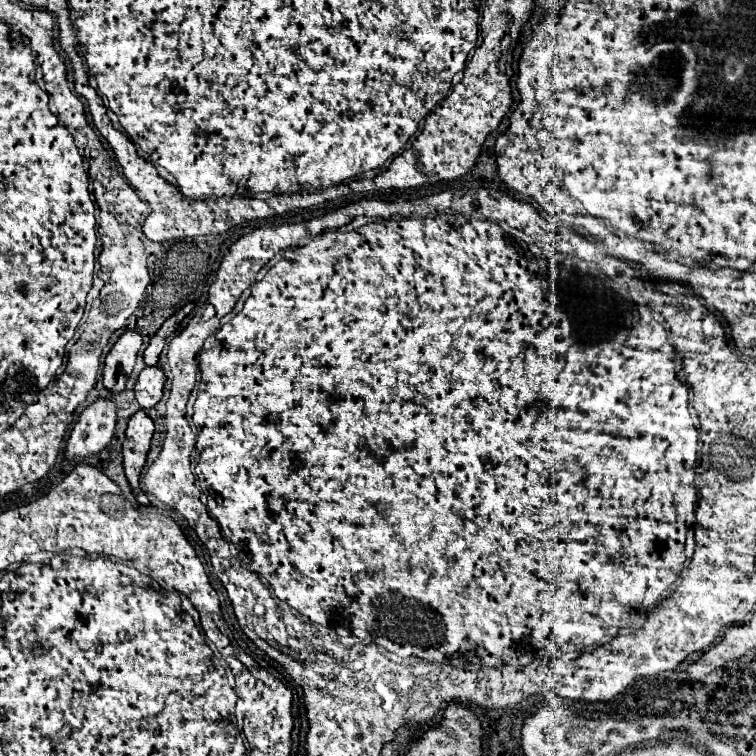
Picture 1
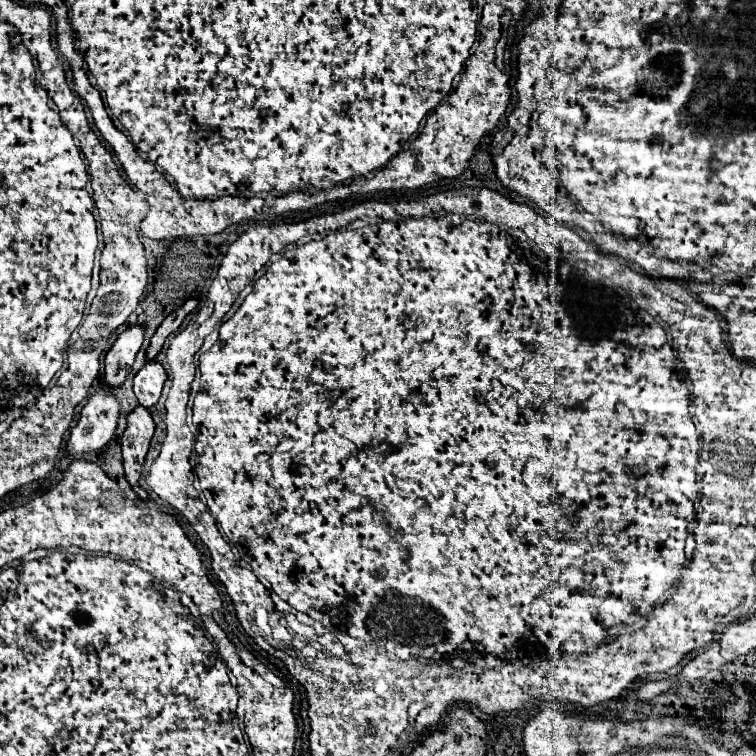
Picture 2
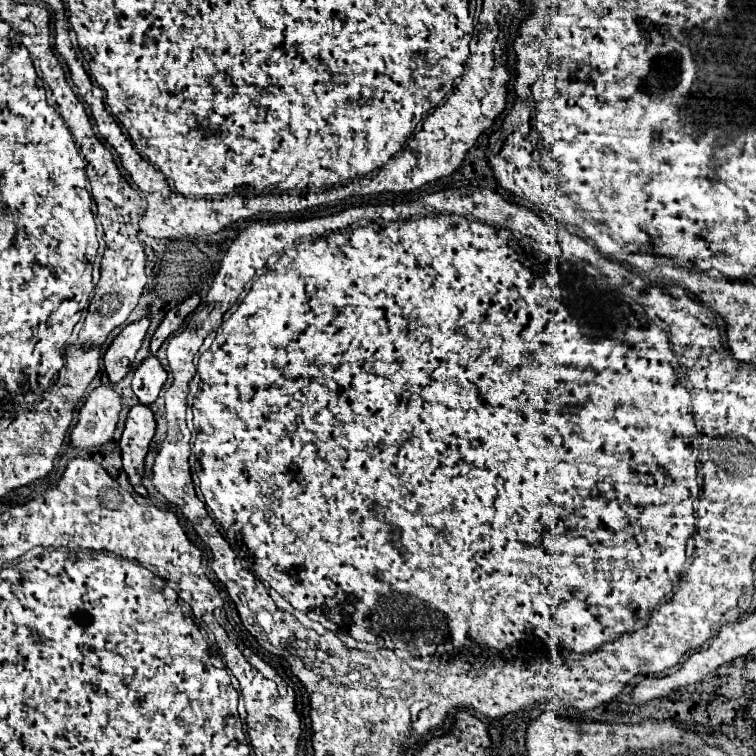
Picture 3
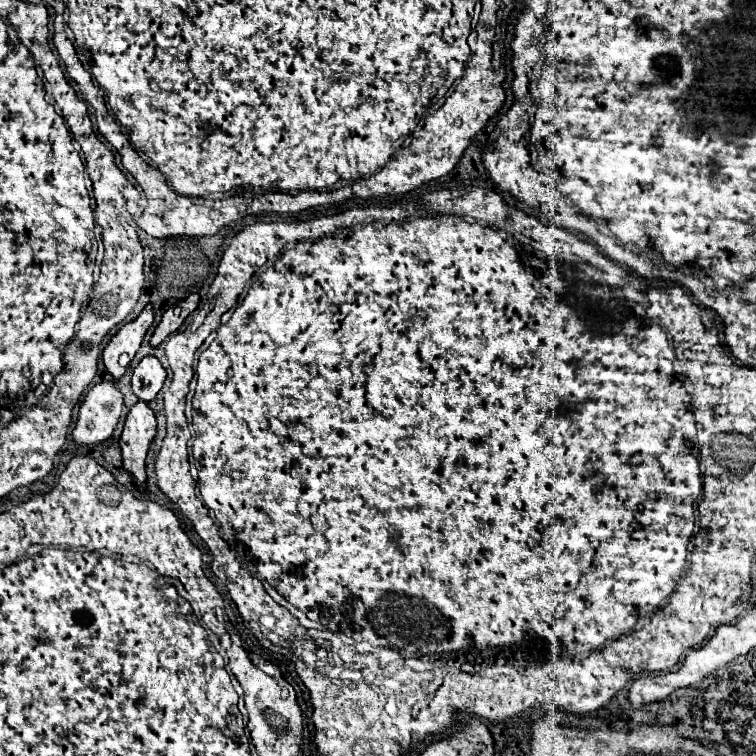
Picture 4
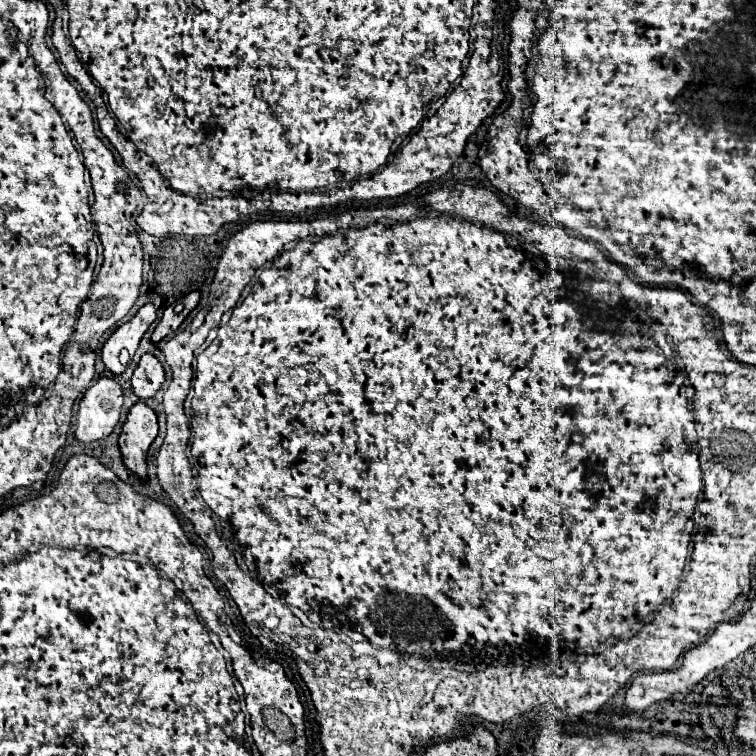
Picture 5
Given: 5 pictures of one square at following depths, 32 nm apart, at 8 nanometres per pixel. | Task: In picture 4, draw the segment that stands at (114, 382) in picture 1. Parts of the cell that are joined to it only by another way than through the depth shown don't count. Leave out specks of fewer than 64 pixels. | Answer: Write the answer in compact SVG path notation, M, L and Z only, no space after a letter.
M148 304L132 322L124 324L106 344L106 348L102 352L102 360L114 380L118 380L126 372L130 360L134 358L136 350L140 348L140 342L152 322L154 322L154 310Z

